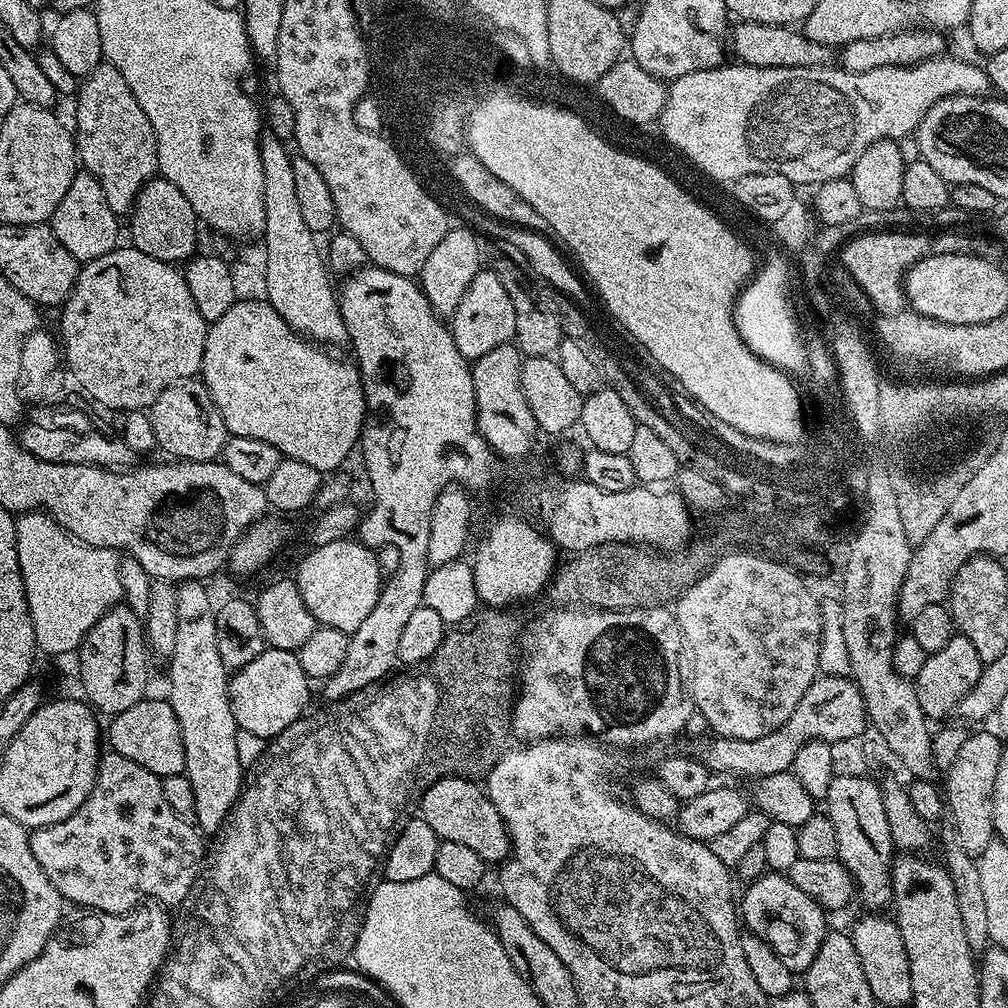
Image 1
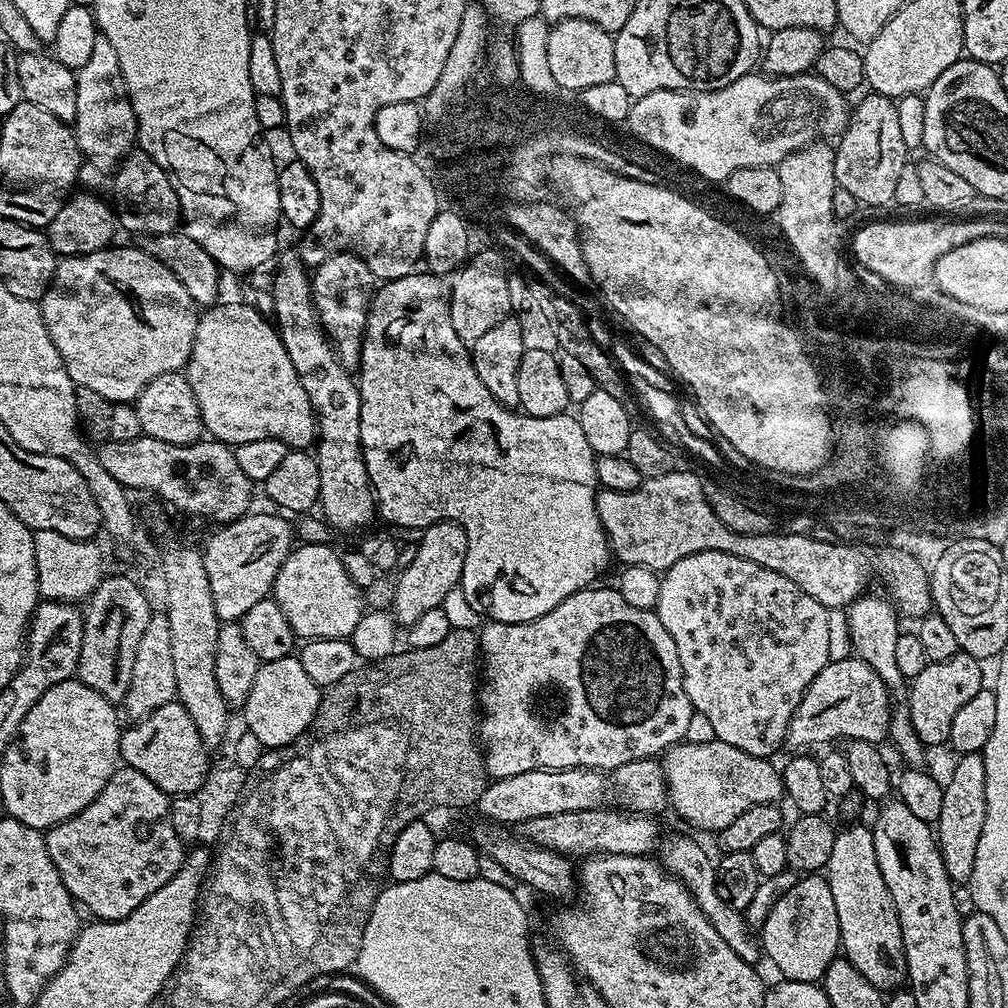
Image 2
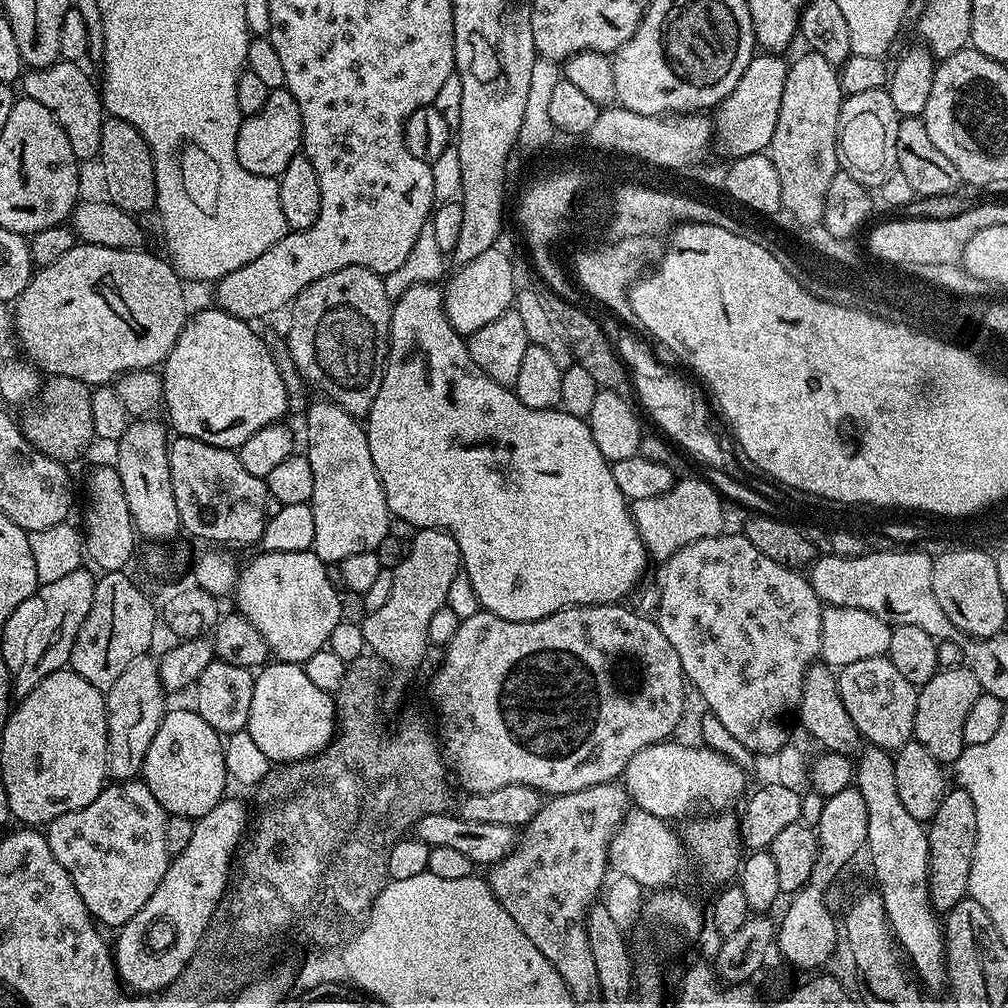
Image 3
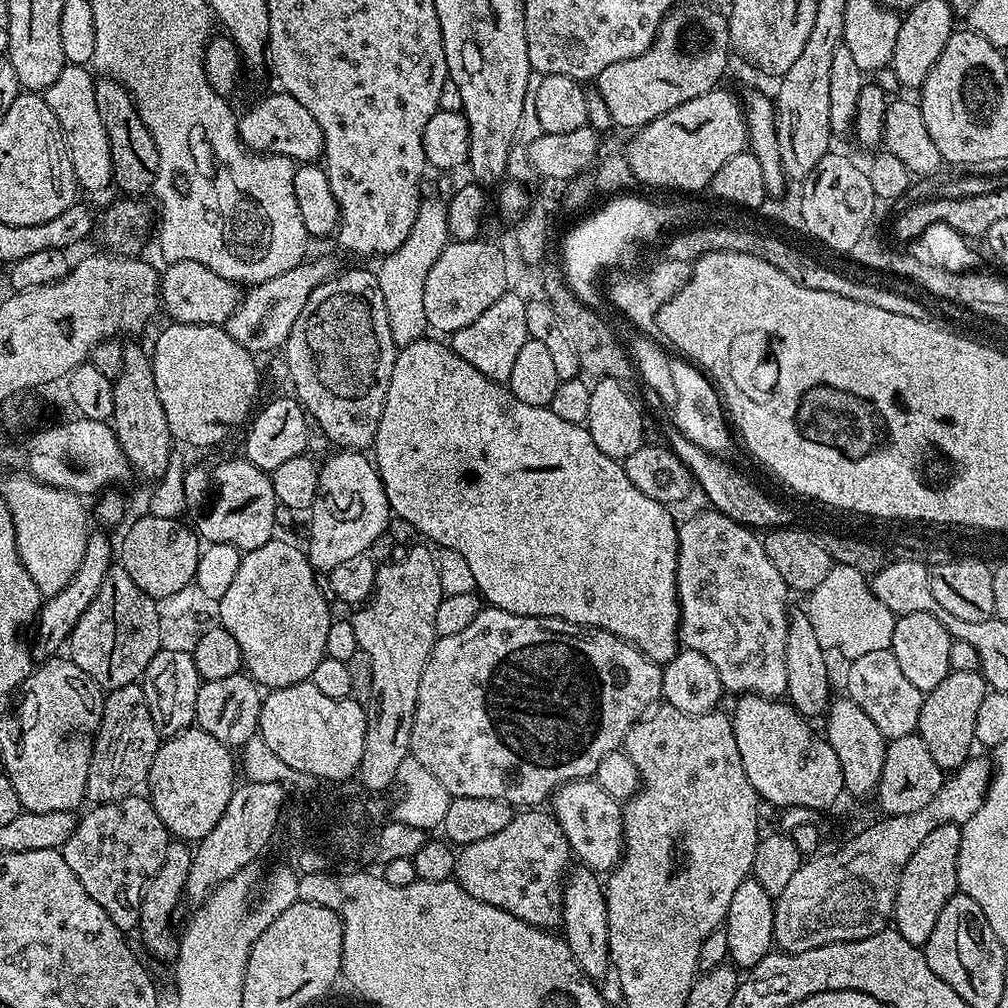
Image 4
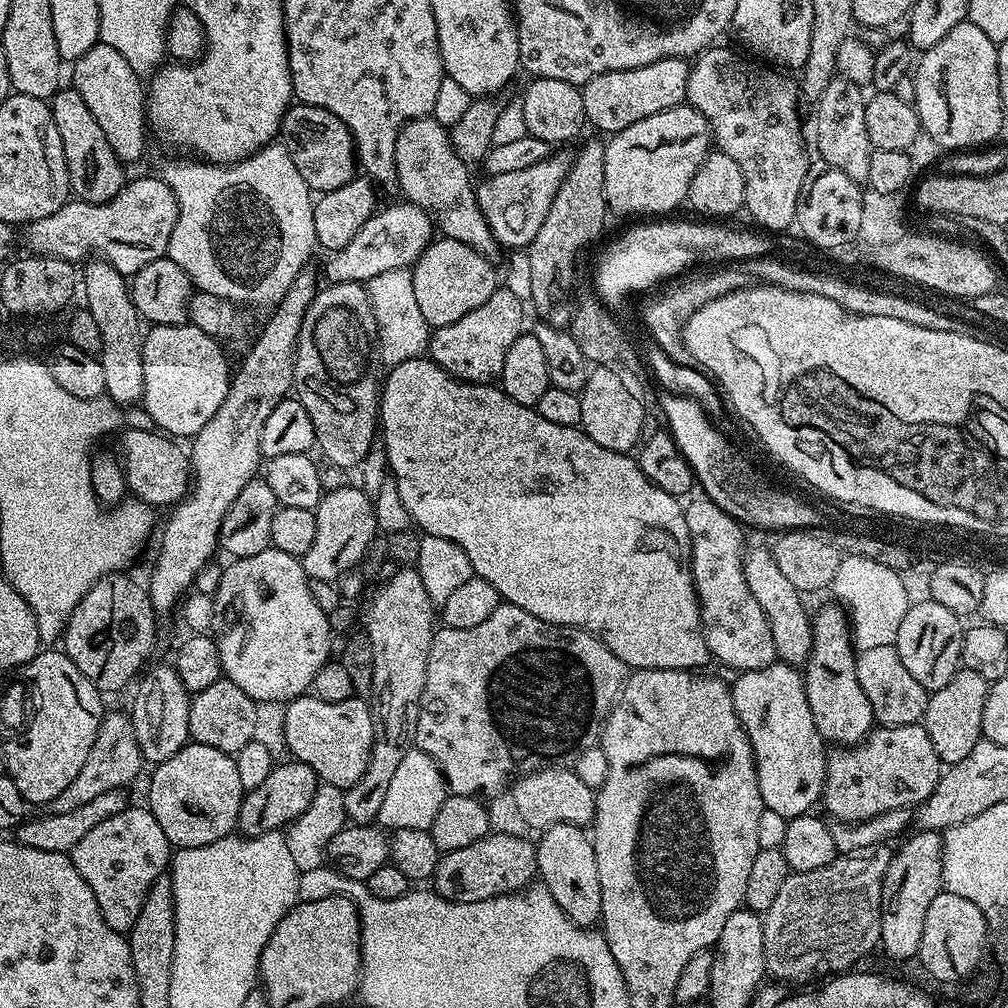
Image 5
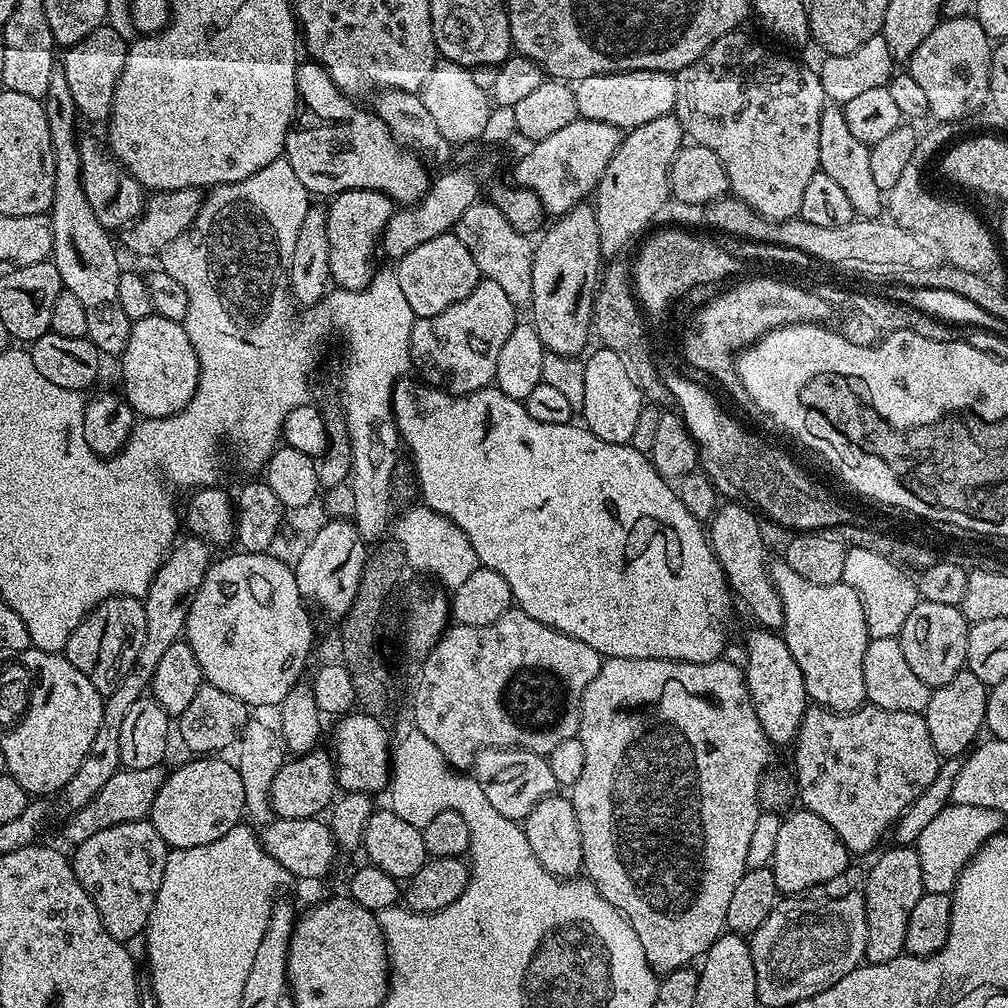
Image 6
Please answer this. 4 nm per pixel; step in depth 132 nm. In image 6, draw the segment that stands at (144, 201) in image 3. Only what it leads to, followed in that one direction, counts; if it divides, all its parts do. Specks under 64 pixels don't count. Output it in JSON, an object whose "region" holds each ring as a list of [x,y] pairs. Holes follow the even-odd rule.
{"region":[[[105,22],[100,27],[95,28],[90,34],[86,34],[86,38],[82,38],[82,42],[71,45],[67,49],[68,52],[63,53],[62,67],[66,74],[66,82],[70,85],[70,95],[74,98],[74,106],[77,113],[81,117],[84,116],[88,120],[107,121],[112,115],[112,103],[114,102],[114,94],[118,86],[118,78],[122,74],[122,70],[126,66],[126,54],[128,53],[129,41],[122,34],[118,34],[118,30],[114,30],[111,24]]]}

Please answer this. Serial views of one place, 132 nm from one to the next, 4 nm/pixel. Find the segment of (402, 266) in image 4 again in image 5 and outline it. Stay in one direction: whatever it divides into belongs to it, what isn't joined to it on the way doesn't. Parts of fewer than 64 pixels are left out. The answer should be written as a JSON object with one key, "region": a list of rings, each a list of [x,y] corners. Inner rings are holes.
{"region":[[[408,268],[386,270],[378,278],[367,281],[368,297],[374,310],[378,333],[378,352],[384,356],[385,365],[401,364],[417,359],[427,349],[430,339],[430,325],[422,318],[418,298],[414,294],[414,278]]]}

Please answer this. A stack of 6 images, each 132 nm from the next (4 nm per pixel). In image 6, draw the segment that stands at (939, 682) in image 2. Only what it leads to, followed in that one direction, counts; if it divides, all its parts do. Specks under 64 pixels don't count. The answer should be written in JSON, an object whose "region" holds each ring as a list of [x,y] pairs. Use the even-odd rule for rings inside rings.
{"region":[[[962,670],[950,682],[932,689],[932,697],[923,712],[926,726],[930,730],[930,742],[942,758],[960,758],[977,743],[976,735],[986,728],[986,706],[988,705],[989,685],[978,682],[974,674]]]}

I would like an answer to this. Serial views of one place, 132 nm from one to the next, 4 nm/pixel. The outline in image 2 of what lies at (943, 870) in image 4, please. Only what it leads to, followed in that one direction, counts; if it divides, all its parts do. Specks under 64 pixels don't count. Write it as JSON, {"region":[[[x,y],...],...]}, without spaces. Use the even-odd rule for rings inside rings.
{"region":[[[966,752],[952,768],[952,777],[944,784],[942,814],[934,825],[936,843],[946,866],[946,874],[953,885],[967,885],[974,874],[974,857],[978,855],[978,838],[982,838],[982,826],[986,826],[986,766],[978,752]]]}

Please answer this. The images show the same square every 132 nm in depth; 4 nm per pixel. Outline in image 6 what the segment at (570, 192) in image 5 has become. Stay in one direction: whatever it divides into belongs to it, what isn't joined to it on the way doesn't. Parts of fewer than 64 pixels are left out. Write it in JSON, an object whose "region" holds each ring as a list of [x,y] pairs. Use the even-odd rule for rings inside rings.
{"region":[[[581,202],[547,225],[548,233],[534,244],[532,253],[532,302],[530,323],[538,330],[545,349],[554,354],[579,357],[592,332],[592,298],[602,272],[598,218],[591,203]]]}

